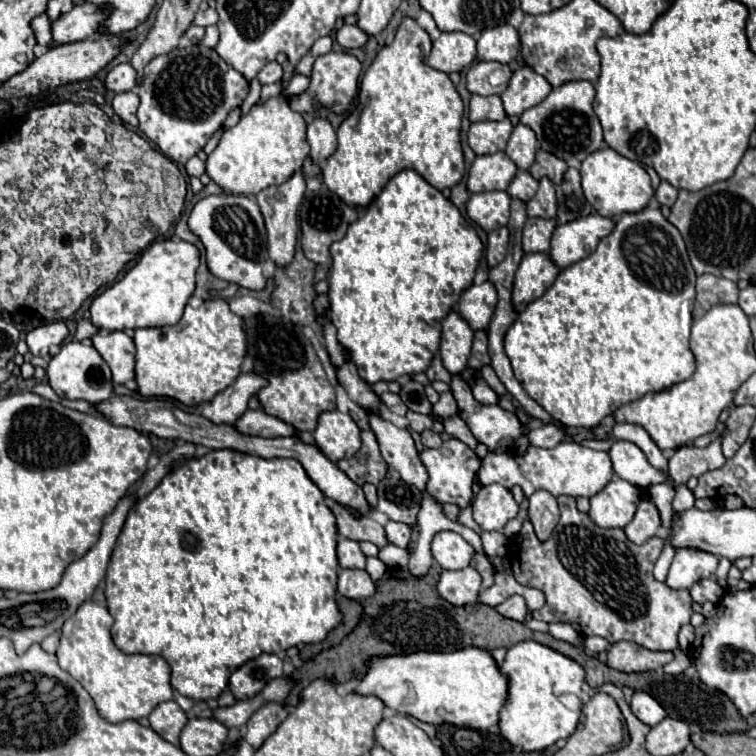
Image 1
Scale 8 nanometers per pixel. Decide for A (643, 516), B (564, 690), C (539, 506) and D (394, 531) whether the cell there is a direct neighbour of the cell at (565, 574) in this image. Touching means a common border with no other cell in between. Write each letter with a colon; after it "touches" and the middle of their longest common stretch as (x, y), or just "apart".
A: touches (637, 543)
B: apart
C: touches (552, 530)
D: apart

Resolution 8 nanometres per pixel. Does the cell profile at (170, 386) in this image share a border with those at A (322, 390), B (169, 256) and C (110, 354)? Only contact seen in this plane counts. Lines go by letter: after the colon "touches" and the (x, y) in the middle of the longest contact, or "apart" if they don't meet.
A: touches (245, 336)
B: touches (169, 324)
C: touches (134, 357)

